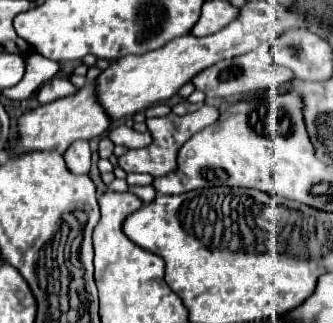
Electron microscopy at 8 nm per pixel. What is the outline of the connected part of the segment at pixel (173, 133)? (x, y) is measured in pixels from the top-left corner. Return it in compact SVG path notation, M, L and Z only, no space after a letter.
M203 106L199 108L197 112L191 112L191 114L185 114L185 116L177 116L177 114L167 114L167 116L161 116L161 118L149 118L147 120L147 126L149 130L153 132L153 144L140 150L129 149L125 156L119 158L119 166L127 172L127 174L133 174L133 172L139 172L139 174L151 174L151 176L165 176L169 172L175 170L175 160L177 160L177 150L195 134L199 132L201 128L213 124L215 120L219 118L219 110L215 106Z

